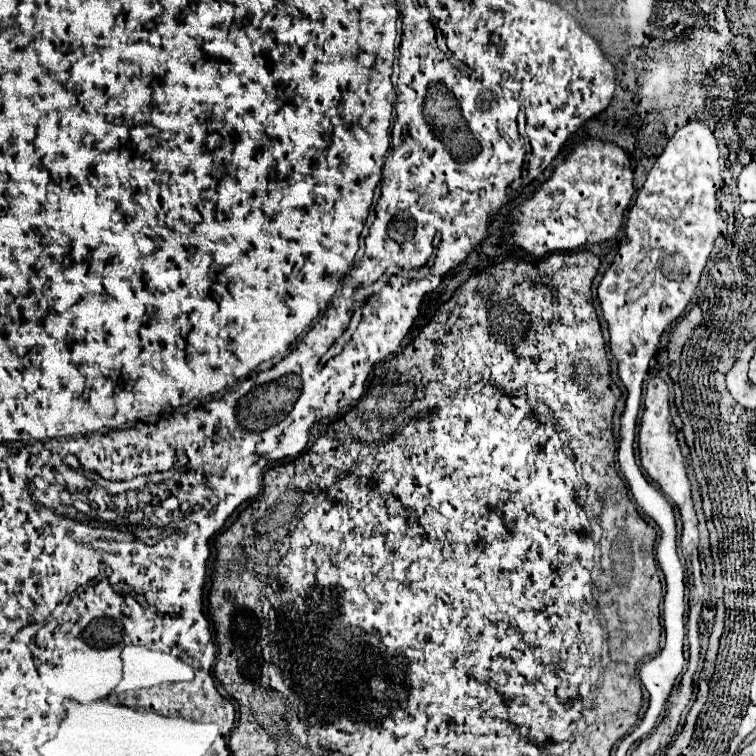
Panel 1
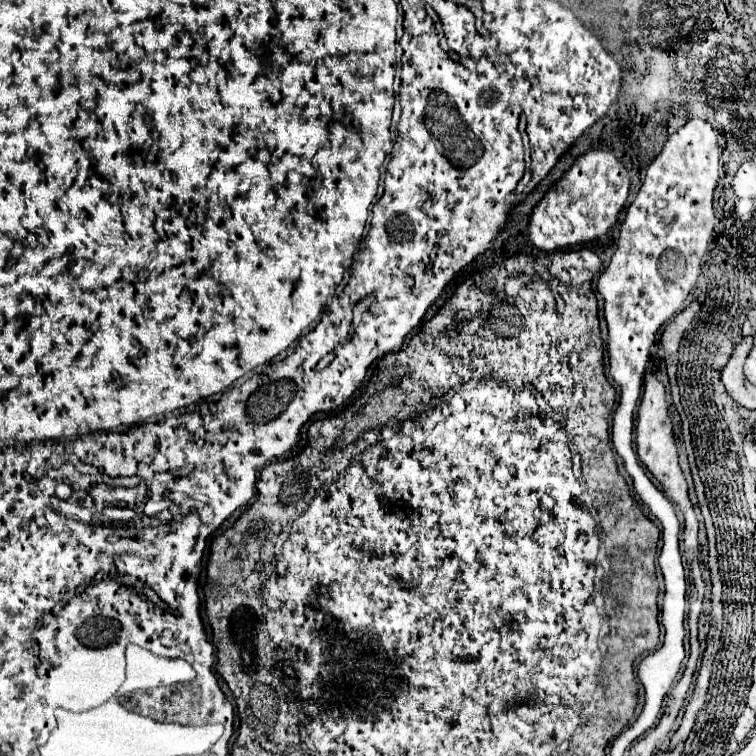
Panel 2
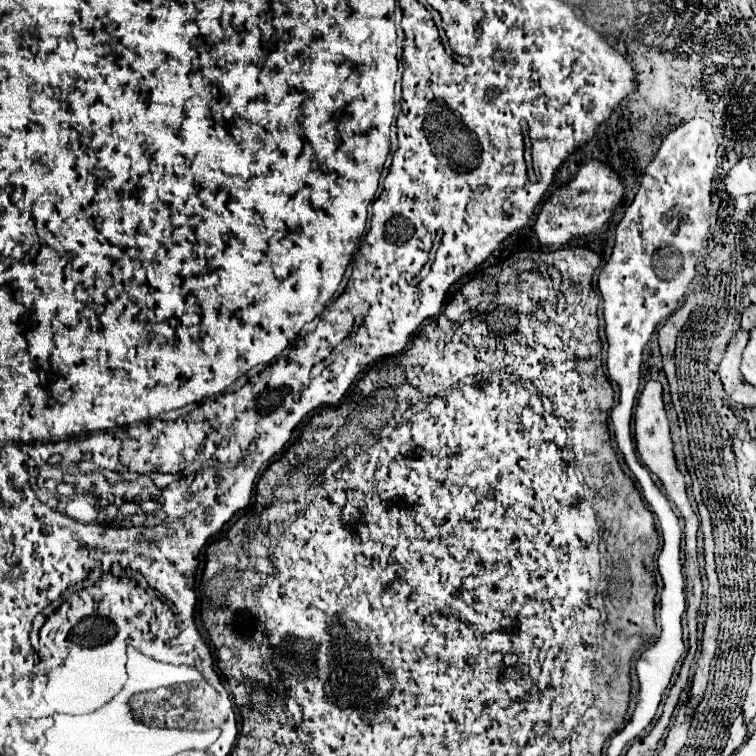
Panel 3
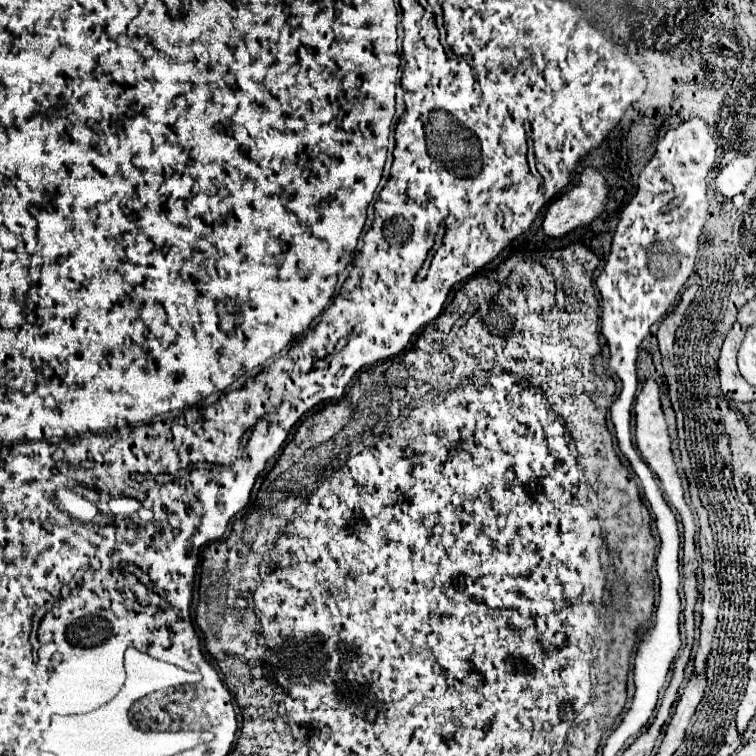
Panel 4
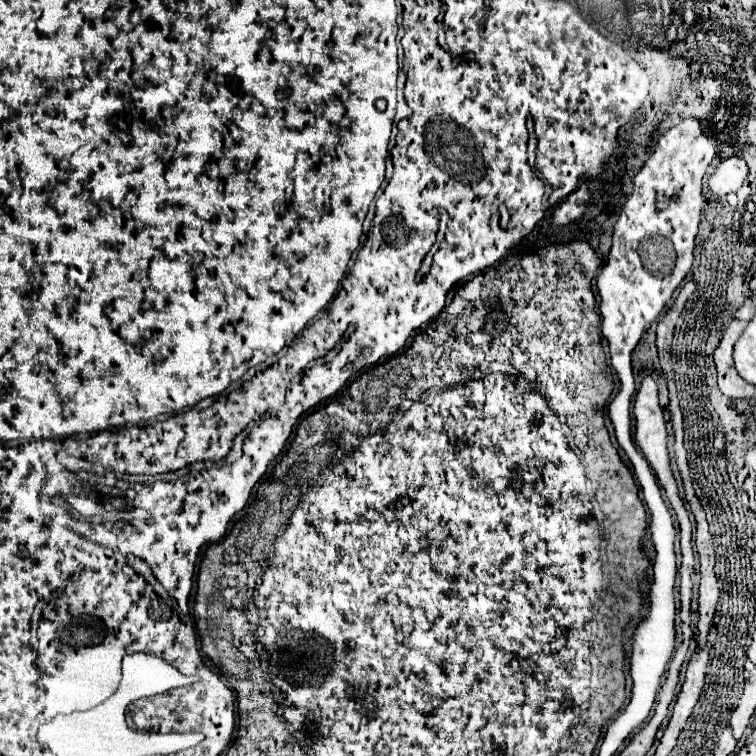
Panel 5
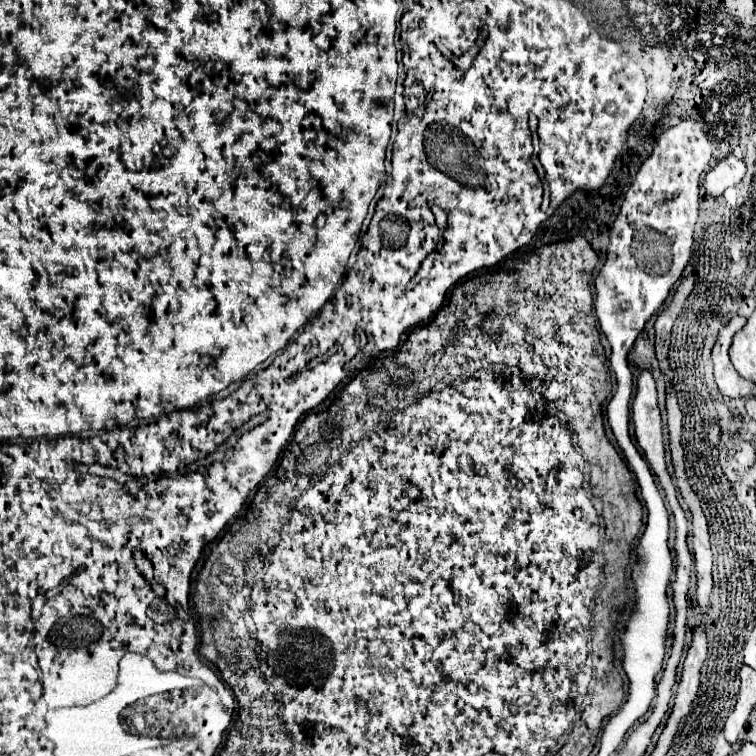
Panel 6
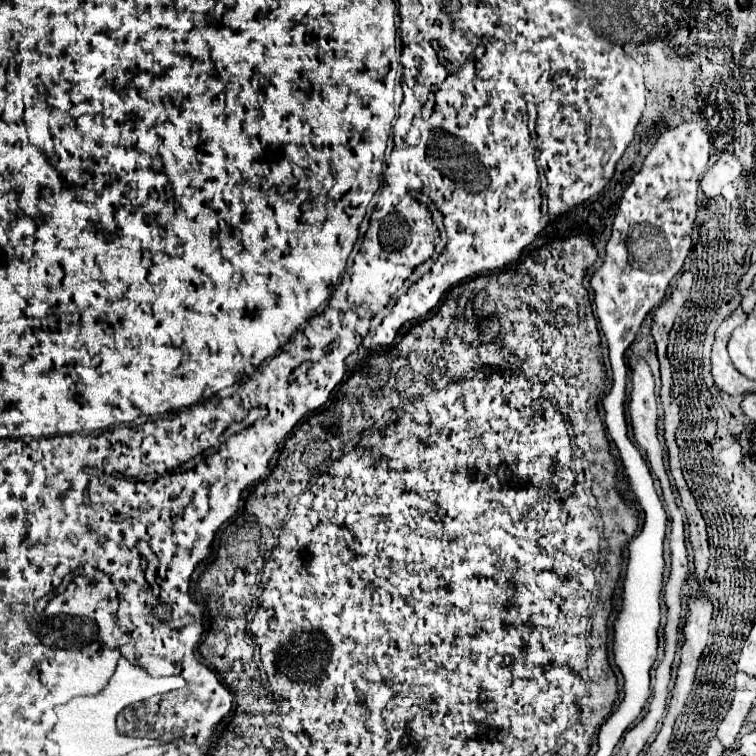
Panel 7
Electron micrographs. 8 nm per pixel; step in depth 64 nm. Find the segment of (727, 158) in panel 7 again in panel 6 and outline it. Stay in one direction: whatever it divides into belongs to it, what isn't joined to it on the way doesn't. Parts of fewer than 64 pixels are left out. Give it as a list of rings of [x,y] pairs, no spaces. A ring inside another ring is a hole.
[[[728,156],[722,162],[718,162],[710,172],[712,172],[710,178],[714,178],[714,184],[732,188],[744,178],[744,162],[736,156]]]

